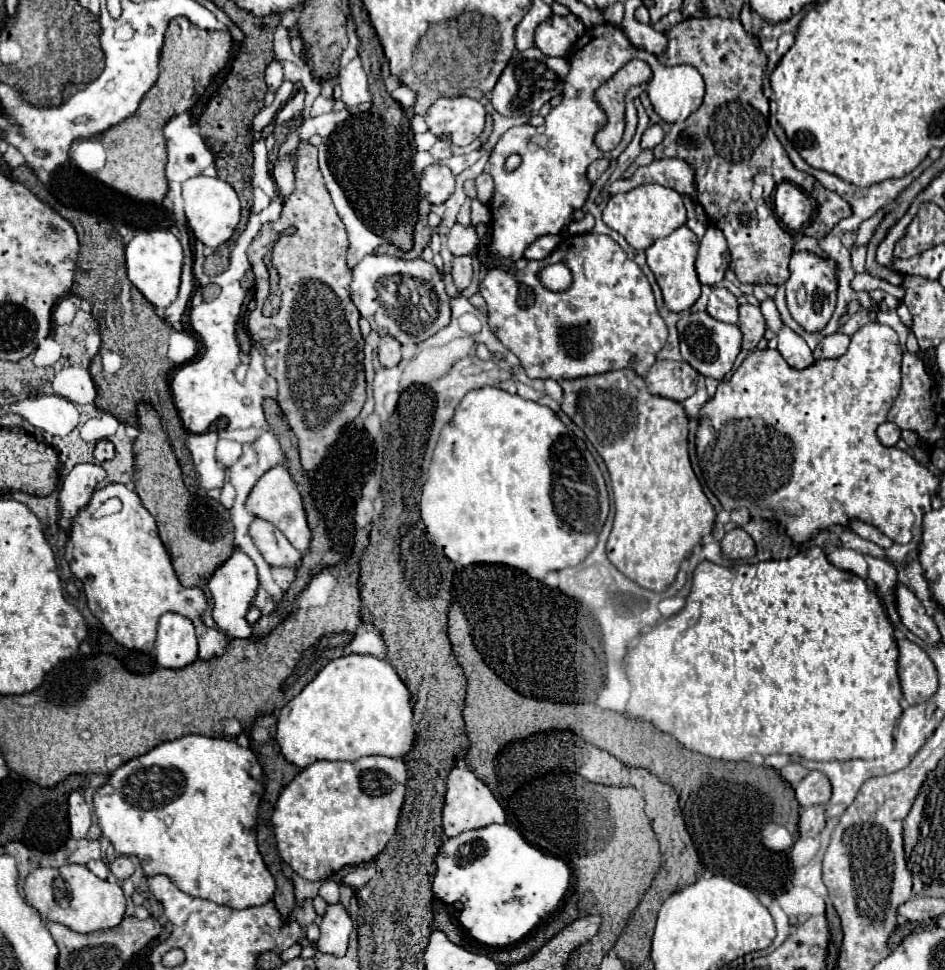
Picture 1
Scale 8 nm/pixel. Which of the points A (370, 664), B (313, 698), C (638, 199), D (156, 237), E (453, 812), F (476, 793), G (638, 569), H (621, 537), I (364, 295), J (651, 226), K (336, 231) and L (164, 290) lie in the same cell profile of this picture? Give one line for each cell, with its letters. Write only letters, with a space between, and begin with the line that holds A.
A B
C J
D L
E F
G H
I
K

